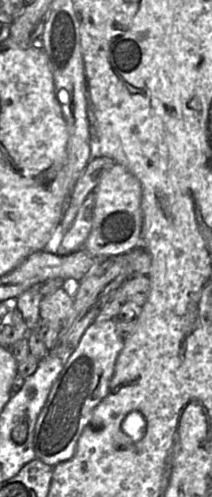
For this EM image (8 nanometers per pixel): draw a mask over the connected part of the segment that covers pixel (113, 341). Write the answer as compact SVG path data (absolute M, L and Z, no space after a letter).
M116 320L93 322L86 329L52 385L38 415L34 429L34 450L36 458L51 467L74 455L83 430L108 391L117 358L124 347L124 340L117 333Z

